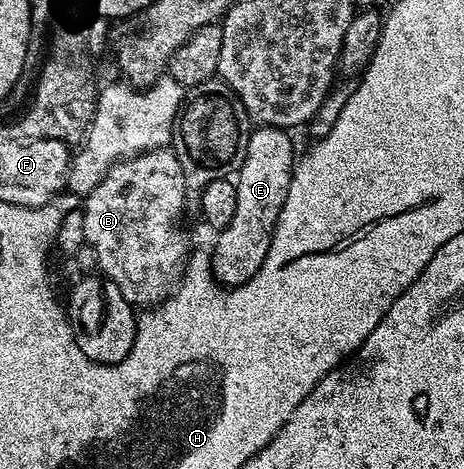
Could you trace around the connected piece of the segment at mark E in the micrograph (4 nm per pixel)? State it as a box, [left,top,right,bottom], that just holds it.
[210,125,294,287]

